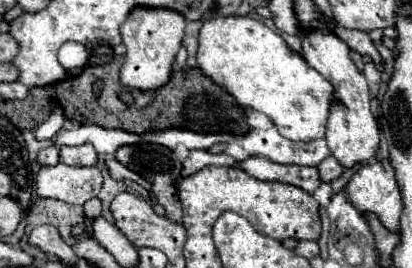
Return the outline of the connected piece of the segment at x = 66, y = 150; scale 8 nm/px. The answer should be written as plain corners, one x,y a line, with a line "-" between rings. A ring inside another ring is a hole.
91,144
61,146
61,162
69,166
93,166
97,162
97,152

